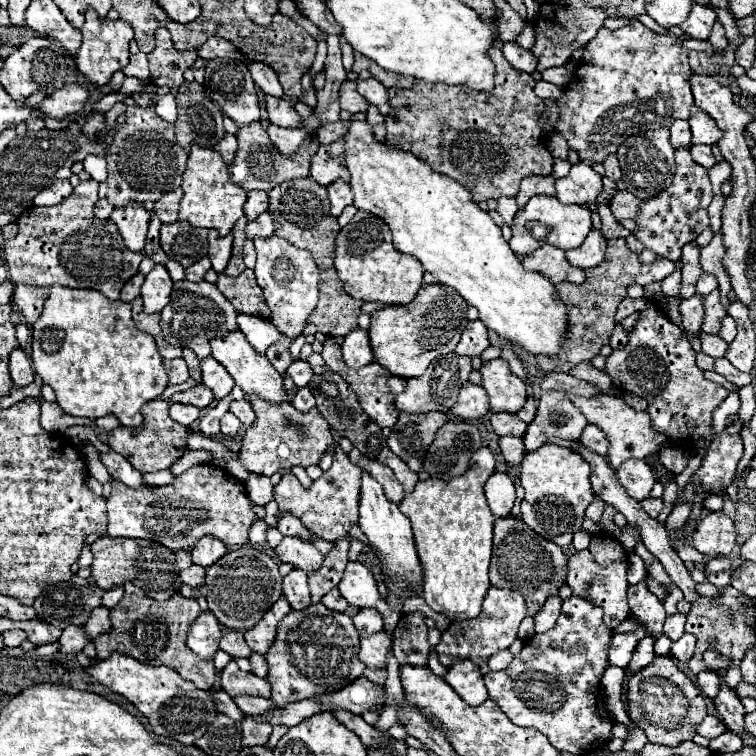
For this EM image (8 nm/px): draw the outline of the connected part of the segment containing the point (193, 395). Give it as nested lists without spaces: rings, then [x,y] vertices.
[[[196,384],[194,388],[184,390],[184,392],[178,392],[178,394],[172,396],[172,402],[190,404],[190,406],[196,406],[196,408],[206,408],[212,400],[214,400],[212,390],[206,388],[204,384]]]

